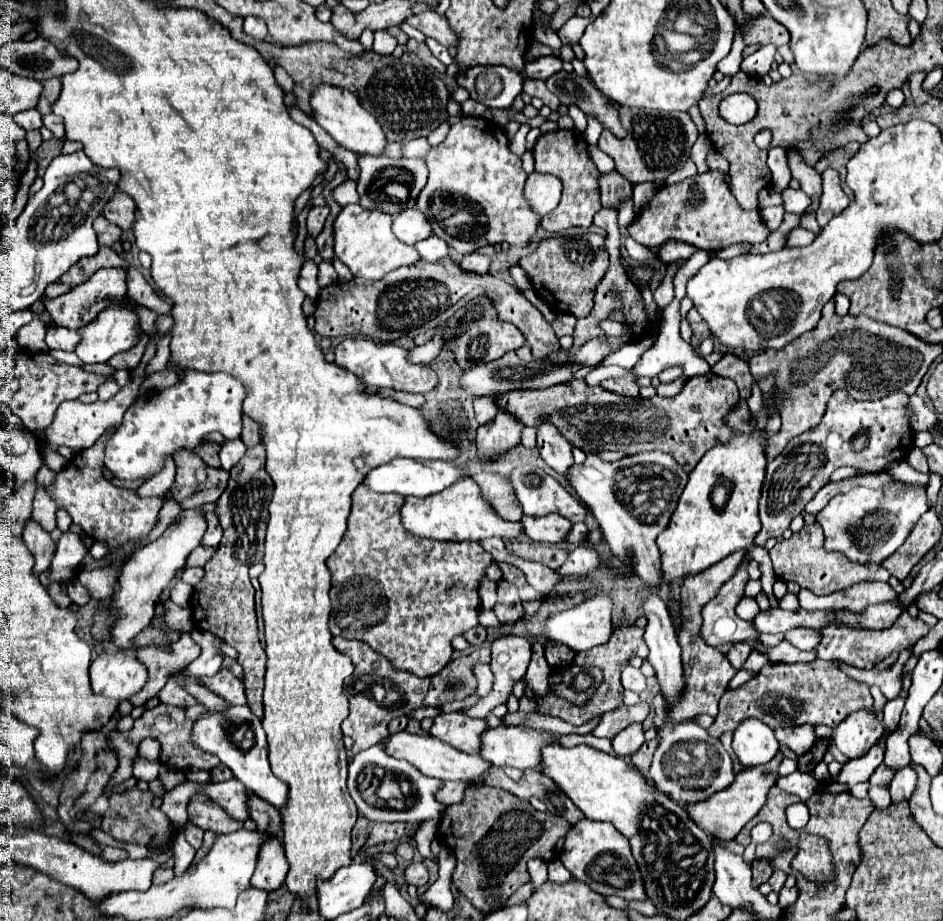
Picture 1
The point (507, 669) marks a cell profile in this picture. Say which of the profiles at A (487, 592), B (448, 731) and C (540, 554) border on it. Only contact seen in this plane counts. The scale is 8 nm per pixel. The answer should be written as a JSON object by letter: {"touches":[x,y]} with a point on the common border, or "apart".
{"A":"apart","B":{"touches":[471,717]},"C":"apart"}

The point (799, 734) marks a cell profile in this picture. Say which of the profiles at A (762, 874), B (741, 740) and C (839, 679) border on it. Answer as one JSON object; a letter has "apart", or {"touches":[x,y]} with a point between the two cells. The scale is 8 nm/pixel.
{"A":"apart","B":{"touches":[776,738]},"C":{"touches":[794,726]}}

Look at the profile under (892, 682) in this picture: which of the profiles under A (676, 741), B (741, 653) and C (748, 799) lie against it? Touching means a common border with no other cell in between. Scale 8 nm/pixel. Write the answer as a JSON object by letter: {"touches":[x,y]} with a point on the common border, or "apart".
{"A":"apart","B":"apart","C":"apart"}

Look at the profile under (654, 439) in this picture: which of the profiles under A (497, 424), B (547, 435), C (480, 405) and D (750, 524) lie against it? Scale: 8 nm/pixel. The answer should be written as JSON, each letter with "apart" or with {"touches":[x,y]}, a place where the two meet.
{"A":{"touches":[512,415]},"B":{"touches":[557,429]},"C":{"touches":[494,403]},"D":{"touches":[708,450]}}

